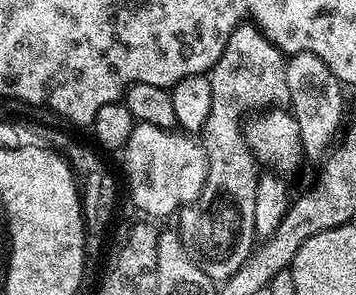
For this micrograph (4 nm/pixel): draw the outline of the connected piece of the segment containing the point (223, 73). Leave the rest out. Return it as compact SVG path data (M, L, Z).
M244 20L233 28L217 64L209 71L213 108L209 108L209 120L205 120L201 131L201 143L208 158L208 178L201 194L177 214L179 238L208 279L231 276L256 245L254 190L260 171L255 170L257 159L243 140L241 119L248 112L288 105L287 59L288 55L277 49L253 21Z

